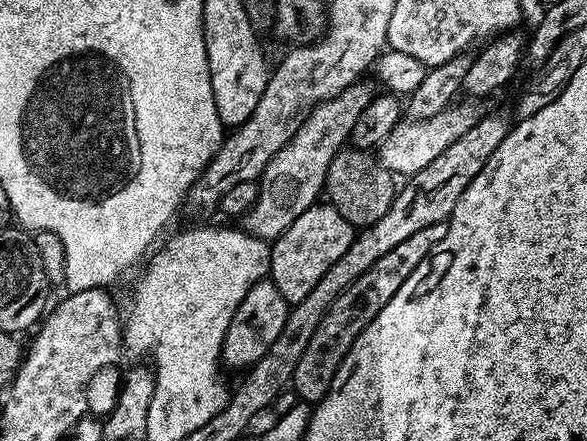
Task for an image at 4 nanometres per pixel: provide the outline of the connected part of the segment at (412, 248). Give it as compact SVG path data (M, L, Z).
M444 221L432 223L432 227L423 227L420 231L416 231L416 235L404 239L404 243L400 243L397 247L392 247L388 255L376 259L376 263L372 263L372 267L368 267L368 271L357 277L335 299L332 307L328 307L324 319L320 319L320 327L316 327L316 335L308 339L308 347L300 358L300 363L296 363L292 389L303 402L317 403L324 399L324 395L328 395L328 387L336 371L340 371L340 363L344 363L352 343L356 343L364 327L368 327L368 323L372 323L372 319L376 319L376 315L384 311L384 303L388 303L388 299L392 299L392 295L400 291L404 279L408 279L408 275L412 275L412 271L416 271L416 267L424 263L426 256L433 251L436 243L440 243L440 239L444 239L445 234Z

